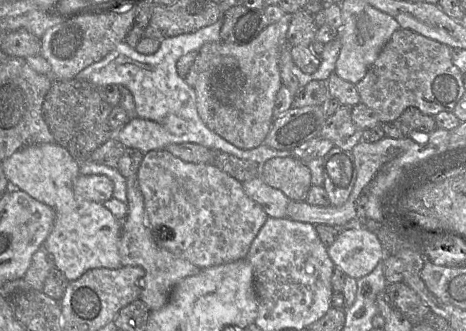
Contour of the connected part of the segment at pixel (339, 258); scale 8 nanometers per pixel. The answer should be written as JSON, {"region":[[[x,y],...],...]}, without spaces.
{"region":[[[367,228],[340,232],[327,249],[335,268],[355,280],[369,275],[385,258],[377,235]]]}

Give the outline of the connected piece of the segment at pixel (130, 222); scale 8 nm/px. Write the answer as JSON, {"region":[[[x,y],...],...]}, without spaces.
{"region":[[[133,174],[126,179],[127,183],[127,216],[121,225],[119,241],[119,255],[122,266],[139,266],[145,271],[143,287],[139,299],[150,311],[161,309],[168,302],[170,292],[177,282],[186,277],[196,275],[202,269],[189,261],[160,247],[146,222],[143,194],[140,190],[137,175]]]}

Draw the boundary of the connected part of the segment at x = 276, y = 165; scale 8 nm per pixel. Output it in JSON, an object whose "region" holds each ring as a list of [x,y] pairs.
{"region":[[[294,157],[269,159],[261,165],[261,178],[296,202],[305,202],[312,186],[310,169]]]}

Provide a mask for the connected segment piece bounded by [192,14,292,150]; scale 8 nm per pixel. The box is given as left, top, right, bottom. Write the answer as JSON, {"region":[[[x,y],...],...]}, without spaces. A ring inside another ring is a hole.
{"region":[[[286,14],[278,22],[267,25],[247,44],[207,42],[197,52],[200,58],[200,73],[192,86],[196,96],[197,112],[210,130],[240,149],[250,150],[261,145],[272,127],[274,102],[282,85],[280,55],[282,48],[287,44],[286,35],[291,15]],[[225,56],[235,58],[237,75],[223,77],[227,91],[220,100],[215,93],[214,79]]]}

